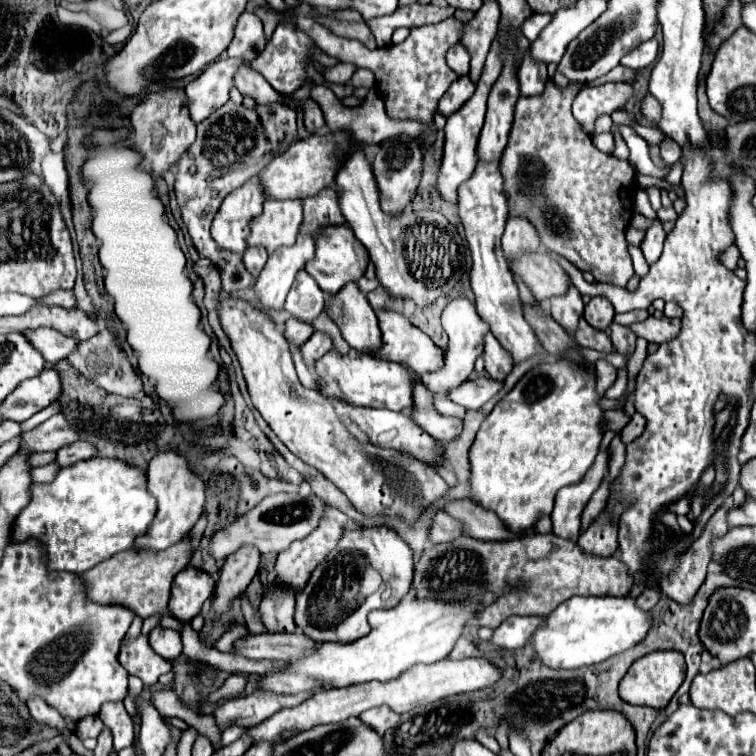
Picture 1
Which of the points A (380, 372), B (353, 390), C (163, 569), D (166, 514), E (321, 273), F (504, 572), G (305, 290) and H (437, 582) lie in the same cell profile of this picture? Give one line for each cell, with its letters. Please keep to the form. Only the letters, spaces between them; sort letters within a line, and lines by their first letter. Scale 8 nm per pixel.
A B
C
D
E
F H
G

